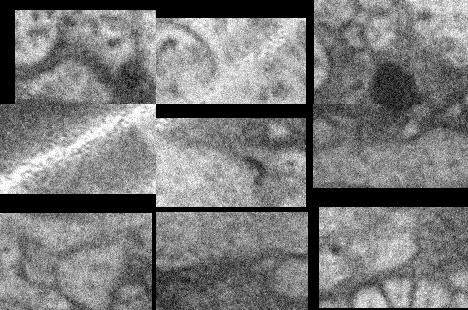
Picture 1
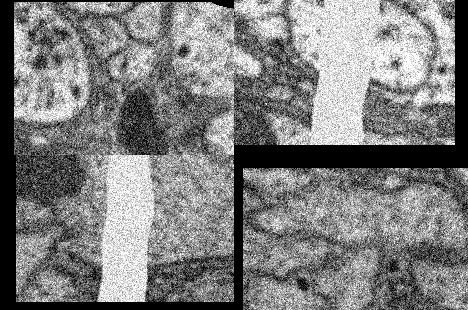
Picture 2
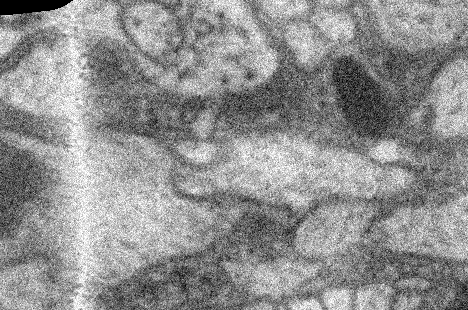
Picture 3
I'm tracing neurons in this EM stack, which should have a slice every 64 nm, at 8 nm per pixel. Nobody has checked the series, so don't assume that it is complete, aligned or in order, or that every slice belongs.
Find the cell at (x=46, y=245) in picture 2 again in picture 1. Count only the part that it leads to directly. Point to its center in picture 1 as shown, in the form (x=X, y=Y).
(x=91, y=279)

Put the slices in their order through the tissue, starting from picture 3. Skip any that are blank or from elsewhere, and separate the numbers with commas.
3, 2, 1

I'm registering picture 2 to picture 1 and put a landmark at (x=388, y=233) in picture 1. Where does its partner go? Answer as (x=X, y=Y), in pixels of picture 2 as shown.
(x=349, y=279)

